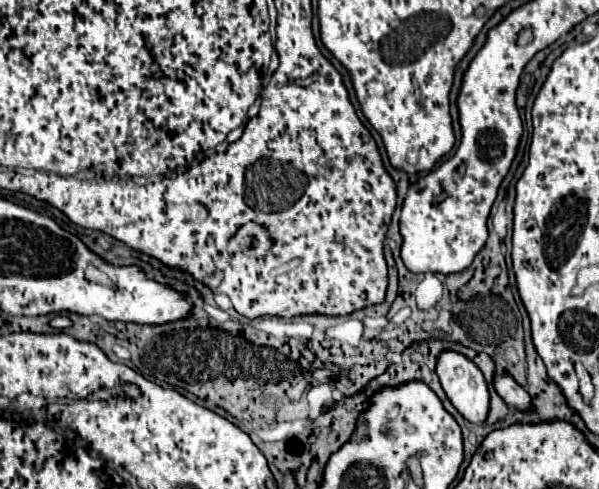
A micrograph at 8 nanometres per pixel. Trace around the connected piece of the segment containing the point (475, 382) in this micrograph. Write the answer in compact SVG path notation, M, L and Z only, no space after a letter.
M442 350L438 354L436 374L454 408L474 424L484 422L490 394L480 368L460 352Z

